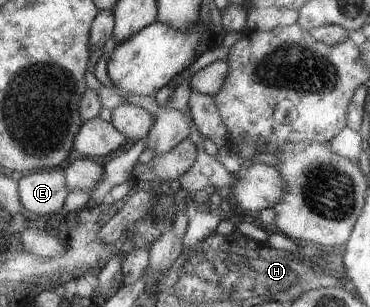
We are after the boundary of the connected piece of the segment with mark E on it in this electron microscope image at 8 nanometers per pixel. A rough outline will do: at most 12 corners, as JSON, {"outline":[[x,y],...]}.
{"outline":[[64,169],[18,179],[22,208],[56,214],[70,190]]}

